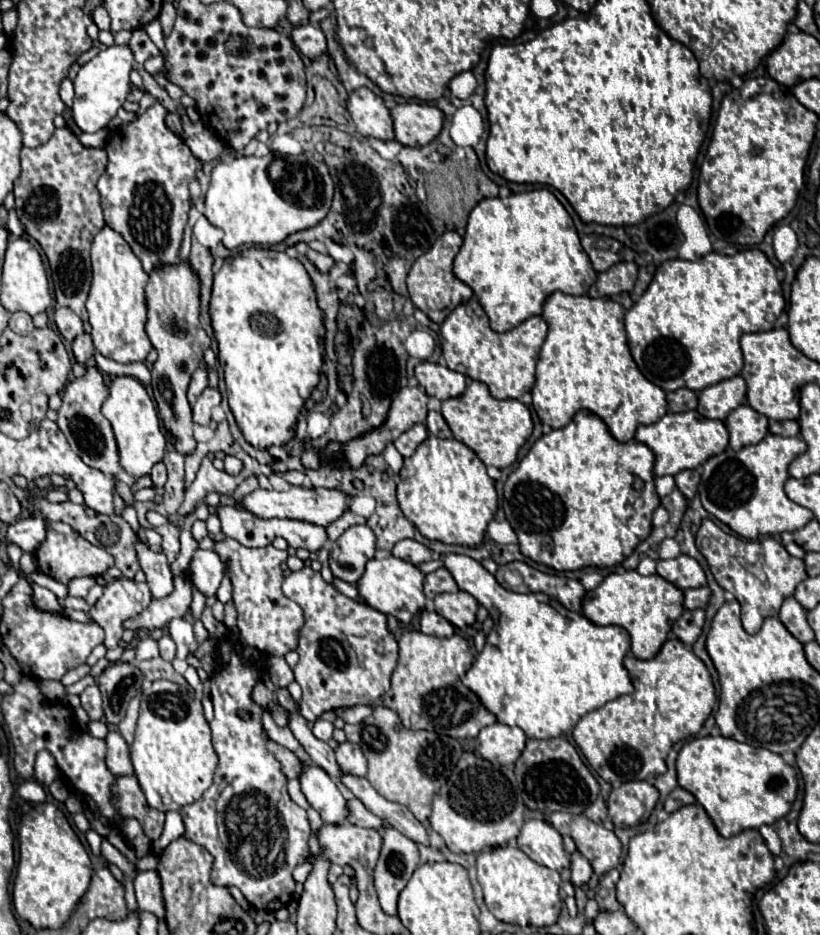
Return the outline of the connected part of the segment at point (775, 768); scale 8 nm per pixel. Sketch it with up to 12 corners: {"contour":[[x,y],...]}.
{"contour":[[687,741],[679,785],[719,835],[773,825],[797,797],[781,755]]}

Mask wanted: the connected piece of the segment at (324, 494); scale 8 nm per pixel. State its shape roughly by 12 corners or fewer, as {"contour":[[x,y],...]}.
{"contour":[[255,489],[237,507],[259,519],[327,527],[343,515],[341,491]]}

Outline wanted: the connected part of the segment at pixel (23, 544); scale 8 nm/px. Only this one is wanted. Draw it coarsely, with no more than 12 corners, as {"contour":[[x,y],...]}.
{"contour":[[35,515],[9,525],[7,543],[35,553],[47,519]]}

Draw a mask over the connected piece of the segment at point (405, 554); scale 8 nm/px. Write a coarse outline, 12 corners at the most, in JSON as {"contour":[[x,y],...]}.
{"contour":[[415,539],[395,543],[391,553],[413,565],[431,559]]}

